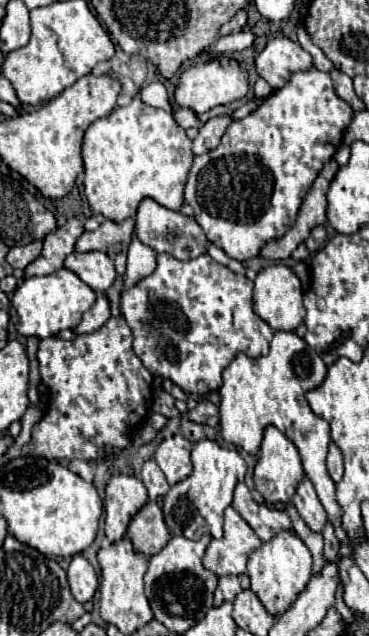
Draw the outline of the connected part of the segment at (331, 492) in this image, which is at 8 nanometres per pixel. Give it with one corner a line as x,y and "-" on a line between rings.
275,331
269,355
265,357
249,357
245,353
237,353
231,365
223,371
223,385
219,389
221,395
221,433
223,439
243,447
247,453
255,455
259,451
263,431
269,423
281,429
299,449
303,469
309,473
309,479
315,485
319,501
327,513
329,523
335,527
335,537
339,543
347,543
349,535
341,527
343,509
335,499
335,483
327,473
325,459
327,447
331,441
329,423
315,415
305,401
305,393
315,389
325,379
327,365
323,359
295,333
295,331

